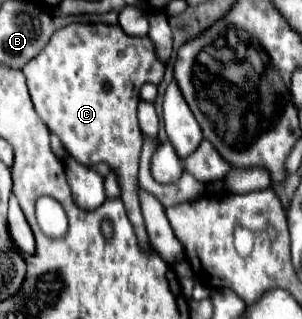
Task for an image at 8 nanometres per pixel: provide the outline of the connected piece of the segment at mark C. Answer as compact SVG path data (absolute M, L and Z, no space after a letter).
M70 23L54 33L46 49L22 67L30 97L38 117L58 135L64 149L86 167L100 161L116 171L120 199L134 225L138 245L144 253L154 253L146 237L138 201L138 159L142 149L142 133L138 127L138 93L148 81L160 83L164 63L154 53L148 37L130 37L118 25L106 23Z

